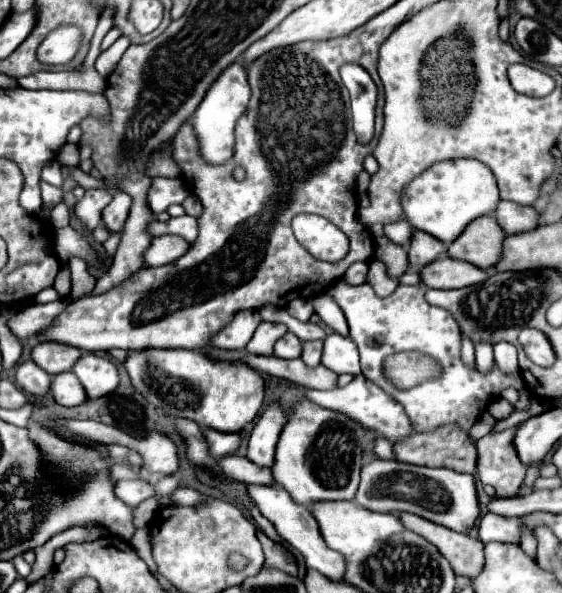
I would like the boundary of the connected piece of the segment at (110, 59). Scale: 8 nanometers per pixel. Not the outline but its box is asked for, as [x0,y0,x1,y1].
[95,36,131,78]

